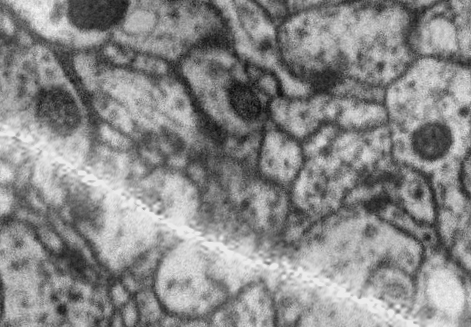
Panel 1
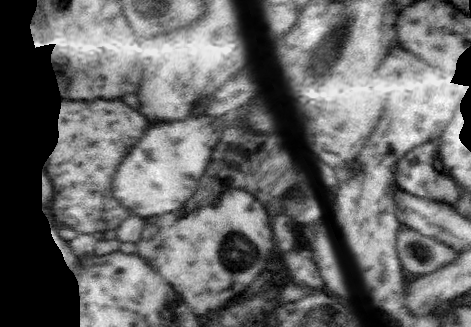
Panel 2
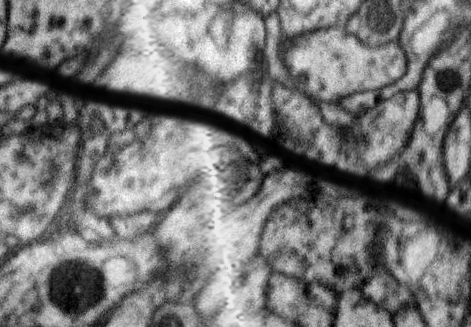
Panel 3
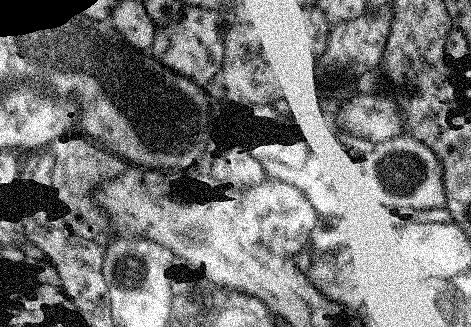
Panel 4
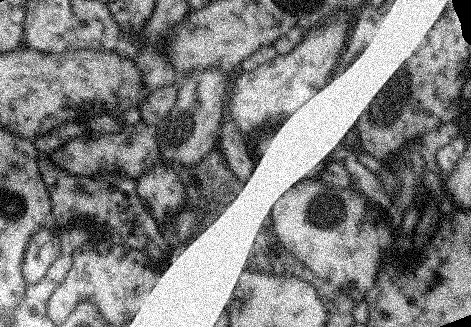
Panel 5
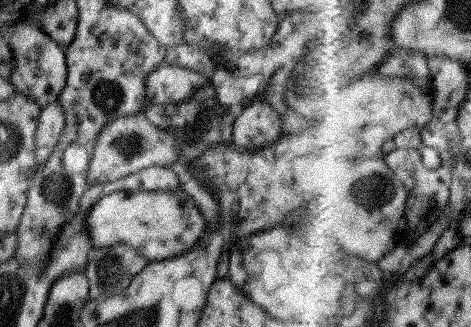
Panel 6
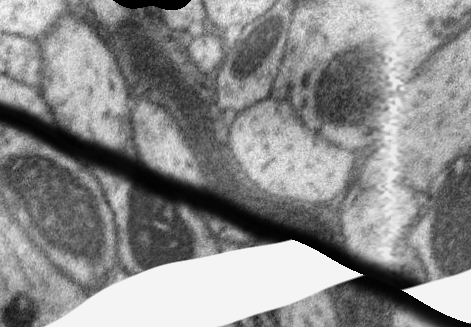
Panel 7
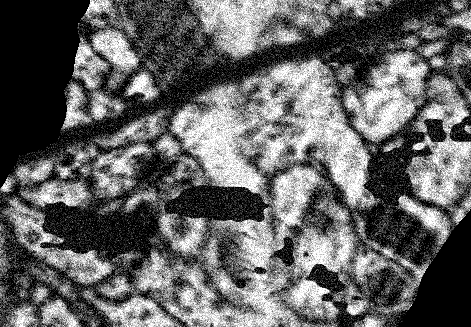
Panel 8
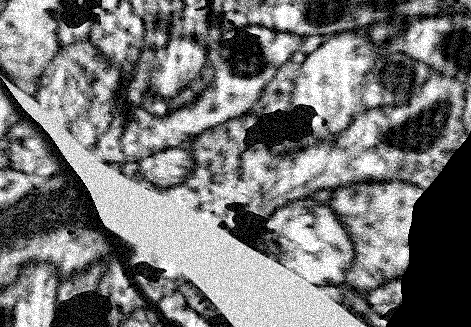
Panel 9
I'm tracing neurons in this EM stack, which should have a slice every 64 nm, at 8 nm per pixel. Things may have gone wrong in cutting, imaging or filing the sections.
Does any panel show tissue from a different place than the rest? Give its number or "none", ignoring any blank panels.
7

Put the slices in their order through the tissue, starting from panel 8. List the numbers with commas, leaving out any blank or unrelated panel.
8, 4, 9, 6, 3, 1, 5, 2

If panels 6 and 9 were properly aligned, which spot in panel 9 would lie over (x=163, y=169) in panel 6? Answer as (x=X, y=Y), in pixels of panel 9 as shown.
(x=261, y=93)

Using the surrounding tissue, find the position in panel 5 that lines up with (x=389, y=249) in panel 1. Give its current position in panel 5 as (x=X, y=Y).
(x=75, y=297)

